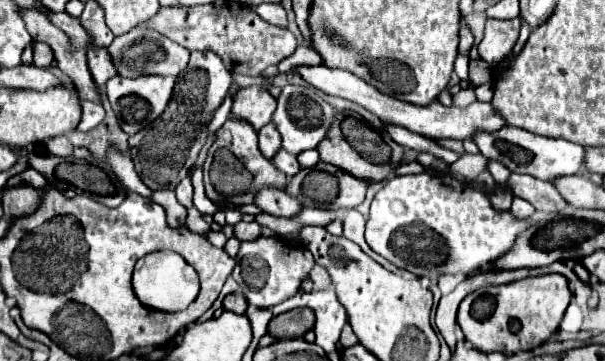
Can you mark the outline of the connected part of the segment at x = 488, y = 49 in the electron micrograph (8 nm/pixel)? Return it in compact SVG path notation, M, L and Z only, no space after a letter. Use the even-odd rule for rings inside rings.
M519 17L509 19L509 21L487 19L485 37L477 47L481 59L485 59L491 67L499 65L513 51L515 43L519 39L519 27L521 27Z

